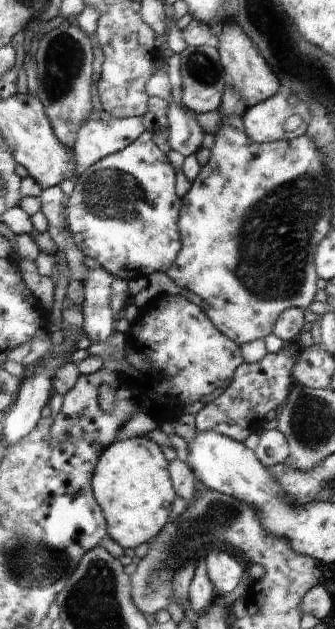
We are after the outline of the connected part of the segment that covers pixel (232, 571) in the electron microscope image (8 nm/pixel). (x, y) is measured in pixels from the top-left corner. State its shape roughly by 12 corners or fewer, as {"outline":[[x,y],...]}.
{"outline":[[216,550],[204,559],[221,595],[238,588],[244,568]]}

